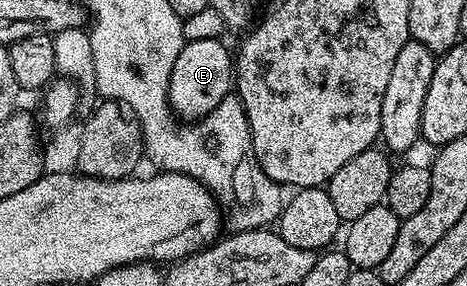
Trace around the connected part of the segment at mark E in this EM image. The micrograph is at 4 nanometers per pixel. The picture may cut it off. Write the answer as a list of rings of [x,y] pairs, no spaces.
[[[206,38],[203,42],[186,42],[181,47],[169,79],[169,106],[174,117],[182,116],[185,122],[202,120],[234,91],[235,56],[225,43],[224,39]]]

